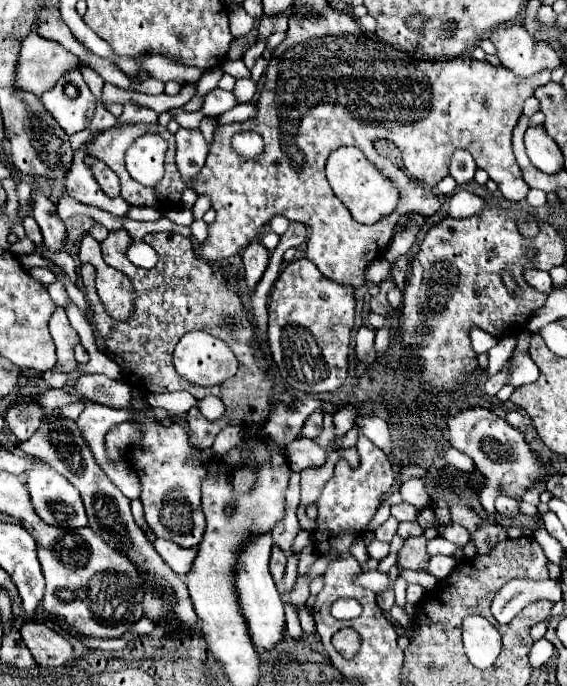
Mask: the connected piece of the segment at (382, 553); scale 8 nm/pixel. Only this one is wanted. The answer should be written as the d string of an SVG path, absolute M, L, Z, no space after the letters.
M373 540L373 542L367 546L367 552L369 552L371 558L383 560L383 558L389 554L389 544L387 544L387 542L377 542L377 540Z

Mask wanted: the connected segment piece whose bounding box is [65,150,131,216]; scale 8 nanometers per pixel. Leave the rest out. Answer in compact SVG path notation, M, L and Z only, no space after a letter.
M75 150L75 156L73 156L73 166L71 170L67 172L67 180L65 180L65 186L67 186L67 194L75 200L79 200L81 204L87 204L87 206L95 206L95 208L101 208L105 212L111 212L115 216L127 216L131 204L127 204L121 196L119 198L109 198L101 192L99 184L95 182L91 170L83 164L83 158L87 154L85 152L77 152Z

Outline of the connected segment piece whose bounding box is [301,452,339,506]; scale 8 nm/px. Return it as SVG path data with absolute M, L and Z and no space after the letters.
M331 452L331 456L327 456L325 466L307 468L301 472L301 504L303 506L309 506L311 502L317 500L323 486L333 476L333 468L335 468L337 460L339 460L339 456L335 456L335 452Z

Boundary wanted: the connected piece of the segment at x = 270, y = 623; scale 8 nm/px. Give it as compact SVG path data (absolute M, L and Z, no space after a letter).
M271 534L253 538L245 548L243 556L239 558L239 572L237 572L237 590L239 590L239 602L243 608L243 614L249 624L249 632L253 638L255 648L259 650L273 650L277 644L281 644L285 636L285 612L283 612L283 600L277 592L273 578L269 574L269 556L271 556L273 540Z

